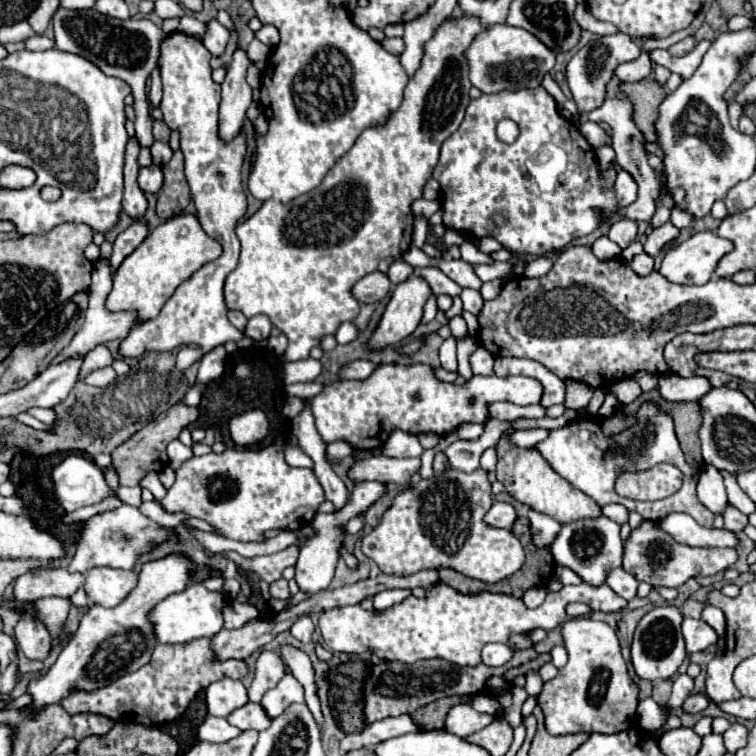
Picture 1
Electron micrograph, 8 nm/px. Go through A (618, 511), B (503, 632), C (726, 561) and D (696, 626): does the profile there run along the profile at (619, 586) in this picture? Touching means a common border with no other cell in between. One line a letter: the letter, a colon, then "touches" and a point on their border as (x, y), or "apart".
A: apart
B: touches (616, 592)
C: touches (630, 573)
D: apart

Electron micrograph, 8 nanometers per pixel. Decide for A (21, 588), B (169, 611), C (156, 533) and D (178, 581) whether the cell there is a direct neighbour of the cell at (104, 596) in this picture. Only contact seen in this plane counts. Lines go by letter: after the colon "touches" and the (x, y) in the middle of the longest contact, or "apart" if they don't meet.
A: touches (84, 580)
B: apart
C: touches (108, 566)
D: touches (123, 599)

